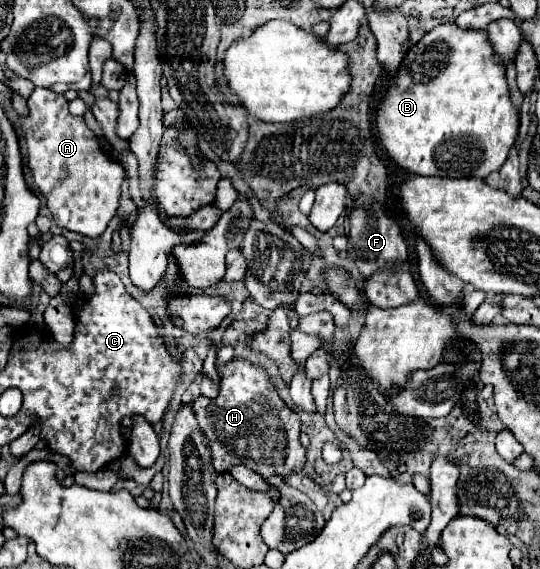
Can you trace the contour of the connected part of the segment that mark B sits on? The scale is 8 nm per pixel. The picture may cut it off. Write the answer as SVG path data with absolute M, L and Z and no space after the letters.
M443 23L431 29L405 55L395 83L377 109L377 131L389 157L409 173L437 177L479 177L499 171L519 133L517 107L511 101L505 67L491 51L487 31Z

